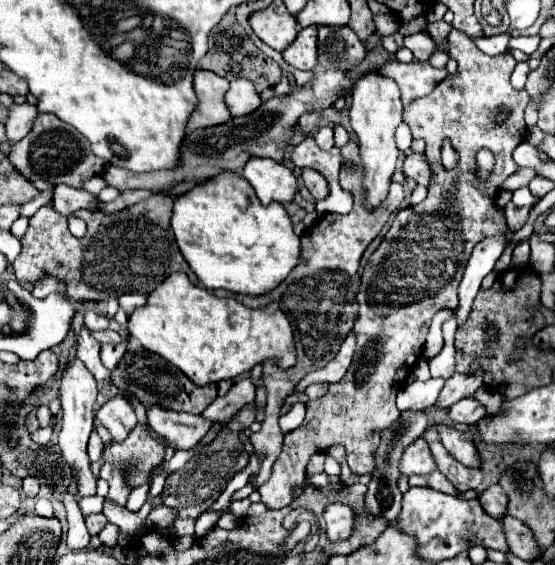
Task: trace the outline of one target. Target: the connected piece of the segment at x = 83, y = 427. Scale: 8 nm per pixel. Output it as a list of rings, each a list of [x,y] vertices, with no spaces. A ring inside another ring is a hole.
[[[80,358],[70,360],[60,378],[60,404],[62,404],[62,430],[58,436],[58,446],[62,448],[64,460],[70,464],[70,468],[78,474],[78,498],[96,494],[96,476],[90,472],[90,460],[86,454],[86,444],[90,438],[90,432],[94,428],[94,406],[98,396],[98,384],[90,370],[84,366]]]

